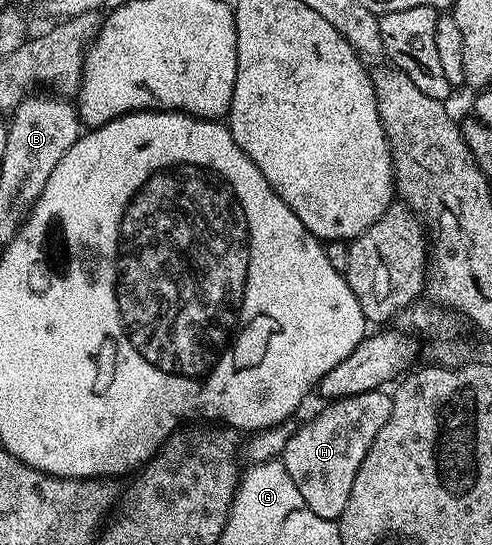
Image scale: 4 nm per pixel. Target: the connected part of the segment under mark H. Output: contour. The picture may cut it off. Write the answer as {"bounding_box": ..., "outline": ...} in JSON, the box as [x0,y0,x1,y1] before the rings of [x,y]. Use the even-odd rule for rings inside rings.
{"bounding_box":[280,389,393,521],"outline":[[[372,389],[363,395],[330,401],[324,407],[326,409],[315,414],[302,429],[292,430],[280,460],[285,462],[287,475],[291,475],[295,487],[299,487],[303,503],[307,503],[315,515],[337,521],[343,515],[343,507],[347,507],[351,485],[371,443],[375,443],[375,435],[379,435],[387,419],[391,419],[393,398],[388,392]]]}

